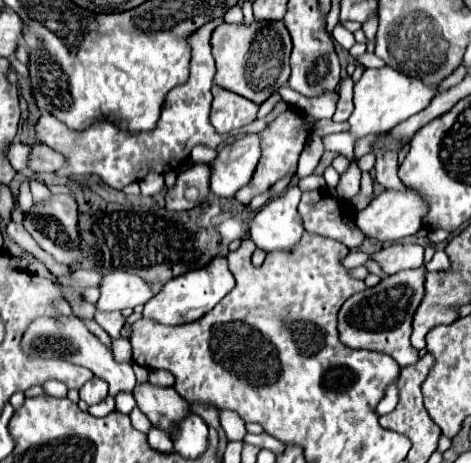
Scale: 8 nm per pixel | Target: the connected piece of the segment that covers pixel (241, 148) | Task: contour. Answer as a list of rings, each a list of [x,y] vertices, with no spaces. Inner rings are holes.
[[[245,135],[223,145],[217,157],[207,163],[211,169],[211,191],[219,197],[233,197],[251,179],[259,161],[259,137]]]

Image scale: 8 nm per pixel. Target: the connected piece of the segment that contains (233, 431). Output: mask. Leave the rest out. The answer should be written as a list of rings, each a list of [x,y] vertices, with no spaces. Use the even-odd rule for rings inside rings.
[[[221,411],[221,423],[225,423],[225,433],[229,441],[243,441],[247,435],[245,423],[231,411]]]

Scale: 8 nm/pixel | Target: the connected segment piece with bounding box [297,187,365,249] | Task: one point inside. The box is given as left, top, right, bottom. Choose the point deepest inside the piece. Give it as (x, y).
(322, 214)

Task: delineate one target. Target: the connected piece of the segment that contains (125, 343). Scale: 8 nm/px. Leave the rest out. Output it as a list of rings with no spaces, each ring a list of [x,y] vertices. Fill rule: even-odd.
[[[113,339],[113,357],[116,361],[129,361],[132,359],[132,348],[128,339]]]

